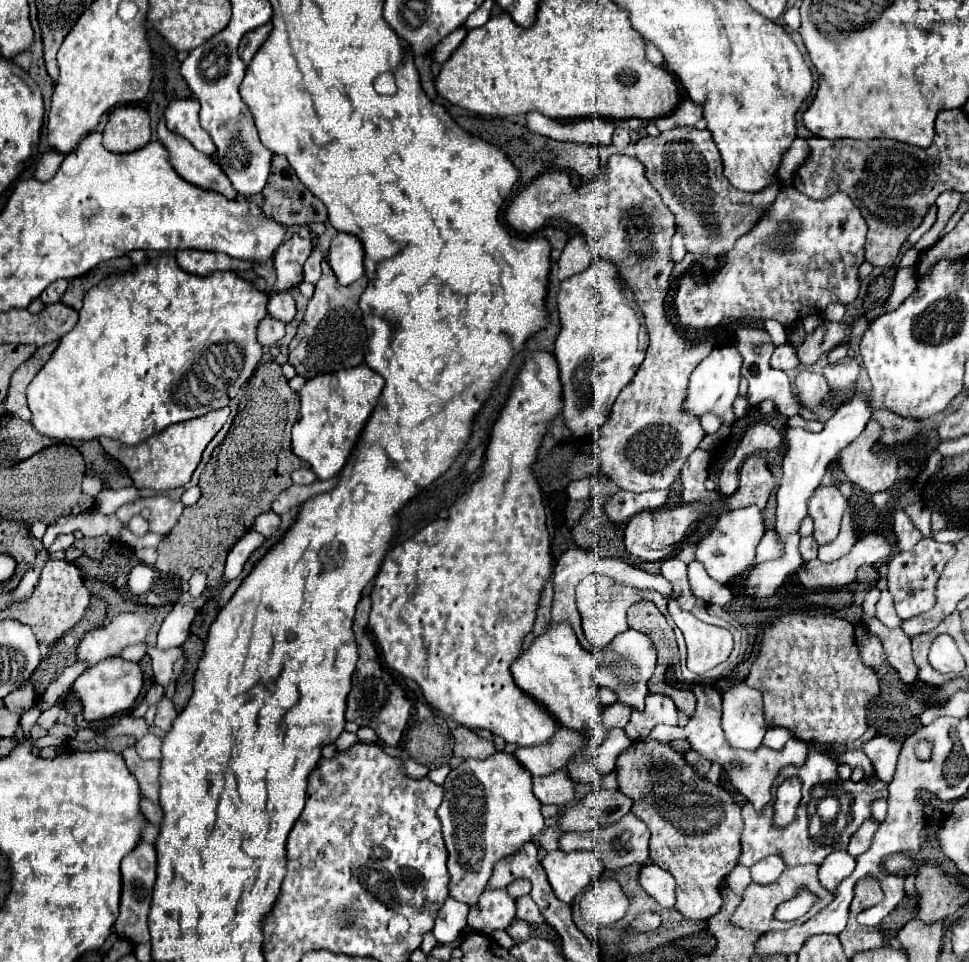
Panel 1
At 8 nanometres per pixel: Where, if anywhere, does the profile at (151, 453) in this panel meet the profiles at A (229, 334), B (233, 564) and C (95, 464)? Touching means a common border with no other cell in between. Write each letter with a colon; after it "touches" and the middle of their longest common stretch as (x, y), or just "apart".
A: touches (161, 430)
B: apart
C: touches (117, 461)

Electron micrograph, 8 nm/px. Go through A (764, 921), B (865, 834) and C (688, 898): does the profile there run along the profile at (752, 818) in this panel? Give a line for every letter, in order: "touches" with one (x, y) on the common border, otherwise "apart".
A: touches (803, 864)
B: touches (855, 831)
C: touches (741, 836)

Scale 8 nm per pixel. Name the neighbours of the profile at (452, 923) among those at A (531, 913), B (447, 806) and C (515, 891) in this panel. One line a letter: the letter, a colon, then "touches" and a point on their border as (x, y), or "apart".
A: apart
B: touches (460, 901)
C: apart

